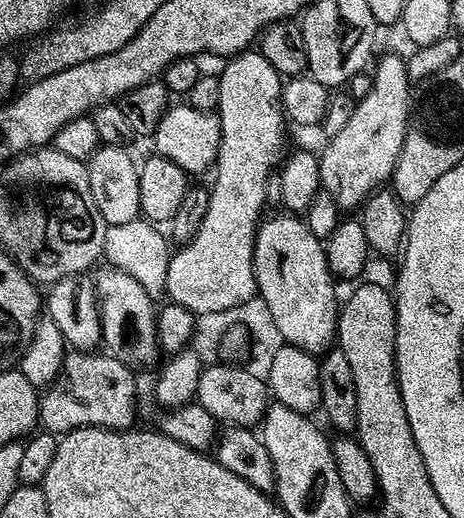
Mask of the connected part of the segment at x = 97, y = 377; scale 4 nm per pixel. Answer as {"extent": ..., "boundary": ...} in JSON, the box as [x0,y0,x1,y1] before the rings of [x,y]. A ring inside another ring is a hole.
{"extent":[39,352,135,435],"boundary":[[[68,352],[59,380],[42,394],[39,402],[42,428],[52,435],[66,435],[73,427],[130,430],[135,421],[135,377],[131,373],[132,366],[102,352]]]}

